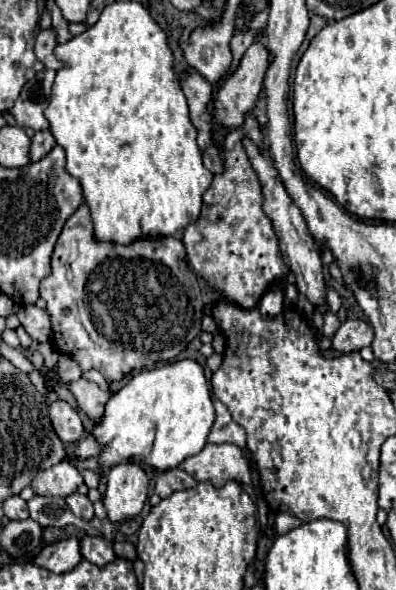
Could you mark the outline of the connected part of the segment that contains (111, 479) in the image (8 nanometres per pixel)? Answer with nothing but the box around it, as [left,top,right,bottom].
[103,464,149,522]

